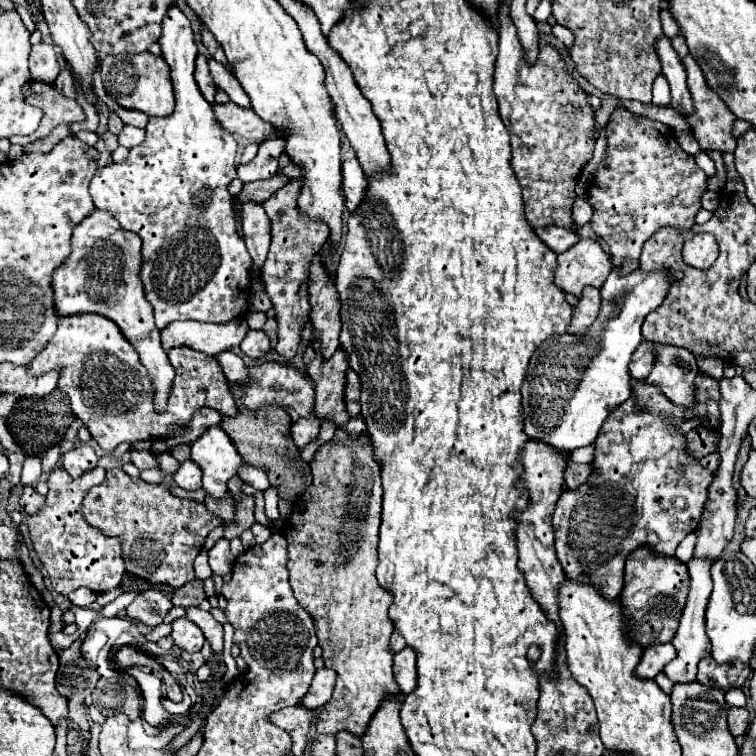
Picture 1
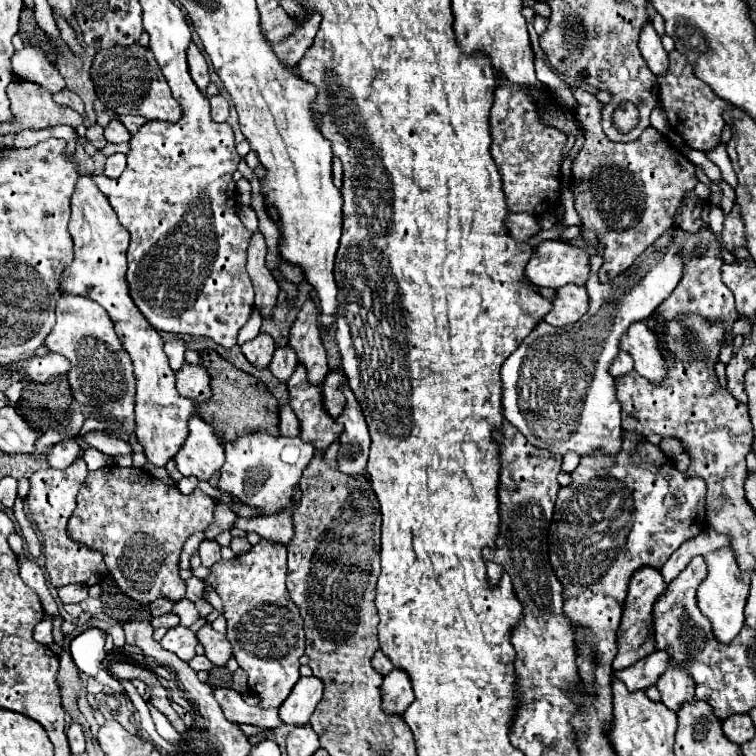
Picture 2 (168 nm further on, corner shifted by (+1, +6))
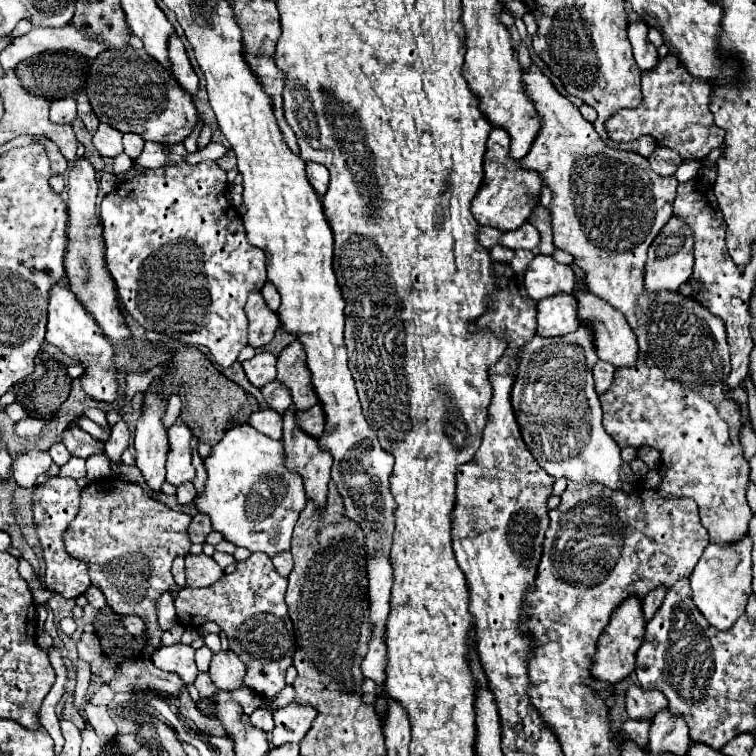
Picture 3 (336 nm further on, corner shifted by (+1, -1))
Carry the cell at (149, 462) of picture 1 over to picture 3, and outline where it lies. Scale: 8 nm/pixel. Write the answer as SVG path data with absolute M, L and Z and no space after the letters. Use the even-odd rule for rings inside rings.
M80 428L66 430L60 440L66 444L70 454L78 456L78 458L90 458L94 454L104 454L104 442L90 436L88 432L84 432Z

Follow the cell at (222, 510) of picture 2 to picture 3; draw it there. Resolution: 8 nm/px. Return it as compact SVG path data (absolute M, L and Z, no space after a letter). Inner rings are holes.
M196 514L194 520L192 520L192 524L190 524L190 528L188 528L188 532L190 532L190 536L194 536L194 534L198 534L198 536L208 536L208 534L212 532L212 524L210 524L208 516Z

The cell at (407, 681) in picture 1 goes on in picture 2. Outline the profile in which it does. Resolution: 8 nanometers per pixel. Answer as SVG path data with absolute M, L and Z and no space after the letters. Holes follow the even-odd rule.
M394 669L382 683L382 711L386 715L404 715L408 705L414 701L412 683L400 669Z

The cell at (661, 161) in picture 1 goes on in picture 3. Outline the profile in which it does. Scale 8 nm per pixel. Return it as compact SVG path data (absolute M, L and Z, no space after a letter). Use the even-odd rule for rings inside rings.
M530 66L522 80L542 118L540 134L536 136L530 152L522 158L522 166L538 170L544 176L544 184L554 192L554 200L550 204L554 246L574 256L574 262L586 272L590 290L618 308L638 336L640 358L636 366L616 368L612 386L600 396L604 428L620 444L620 448L658 448L662 456L662 466L658 472L664 478L658 488L660 496L694 498L700 508L702 526L710 534L710 542L738 542L748 534L752 510L746 500L748 460L744 458L738 438L742 424L740 406L724 392L730 372L730 348L724 322L708 312L708 308L704 308L700 302L680 296L680 292L672 292L670 296L648 296L642 284L646 250L672 216L678 180L674 176L656 176L648 164L648 158L640 156L638 152L614 150L606 146L594 126L580 114L578 106L564 98L538 66Z

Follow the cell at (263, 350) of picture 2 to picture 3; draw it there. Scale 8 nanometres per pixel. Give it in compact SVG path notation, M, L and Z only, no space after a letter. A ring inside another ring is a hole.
M266 350L256 352L256 356L242 362L242 366L244 366L244 372L246 372L248 380L256 388L262 388L264 384L268 384L276 378L276 356L266 352Z

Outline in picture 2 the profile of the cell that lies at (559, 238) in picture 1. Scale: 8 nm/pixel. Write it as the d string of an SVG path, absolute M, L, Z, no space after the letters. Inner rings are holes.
M508 213L504 227L506 227L508 235L516 241L528 241L534 233L540 231L538 221L532 215L512 215L512 213Z

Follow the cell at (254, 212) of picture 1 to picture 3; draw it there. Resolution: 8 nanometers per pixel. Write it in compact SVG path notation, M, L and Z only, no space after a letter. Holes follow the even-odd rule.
M260 290L250 292L250 298L246 302L246 316L250 320L248 344L254 348L266 346L274 338L276 328L280 326L280 318L268 308Z

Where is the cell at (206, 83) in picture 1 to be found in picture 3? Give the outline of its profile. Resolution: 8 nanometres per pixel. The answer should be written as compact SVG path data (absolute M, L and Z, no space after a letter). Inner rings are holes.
M172 36L170 42L168 42L168 48L170 48L170 60L172 60L172 70L180 82L180 86L196 96L198 94L198 76L188 60L188 54L186 54L186 46L182 44L182 40L178 36Z

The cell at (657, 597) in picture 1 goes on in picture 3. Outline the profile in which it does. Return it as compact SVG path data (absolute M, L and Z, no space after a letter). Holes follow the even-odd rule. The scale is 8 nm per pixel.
M628 596L628 600L624 600L624 604L616 608L616 612L610 618L610 624L604 630L604 636L600 636L598 640L598 652L592 664L592 676L610 684L628 678L636 670L636 652L644 642L644 628L646 618L642 612L642 600L638 596Z

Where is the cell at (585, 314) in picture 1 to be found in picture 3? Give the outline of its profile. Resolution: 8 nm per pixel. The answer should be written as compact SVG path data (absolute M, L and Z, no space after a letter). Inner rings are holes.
M556 294L538 302L538 334L564 336L580 326L578 300L572 294Z

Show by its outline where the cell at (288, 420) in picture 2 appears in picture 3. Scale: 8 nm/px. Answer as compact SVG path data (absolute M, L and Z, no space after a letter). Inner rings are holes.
M270 408L254 412L248 420L250 426L254 426L258 432L274 438L274 440L282 440L282 416L278 412L272 412Z

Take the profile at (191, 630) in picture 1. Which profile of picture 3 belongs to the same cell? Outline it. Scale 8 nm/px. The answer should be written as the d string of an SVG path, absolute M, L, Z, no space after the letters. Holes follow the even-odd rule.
M182 642L172 644L172 646L160 646L152 654L152 662L162 670L180 674L180 678L186 684L192 684L198 676L198 668L194 662L194 648L188 644L182 644Z

